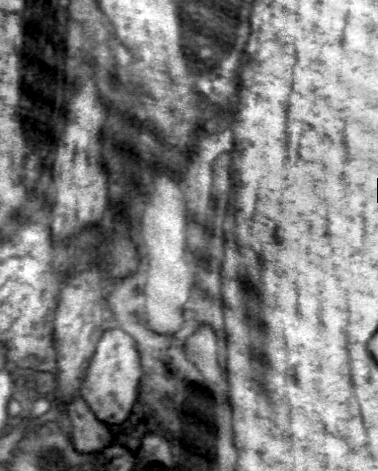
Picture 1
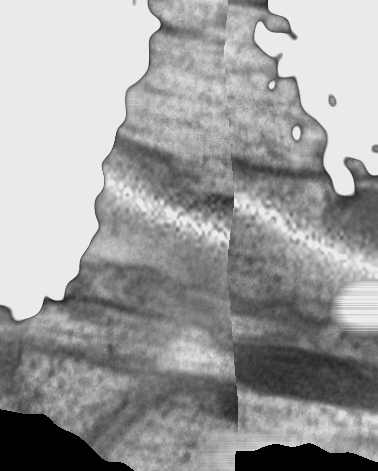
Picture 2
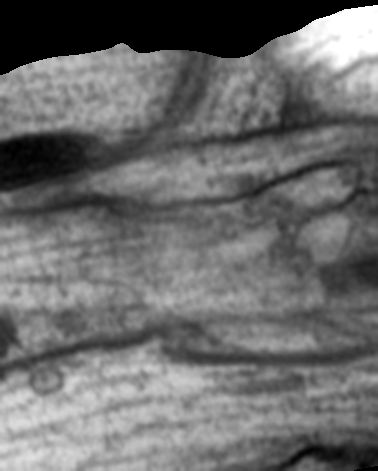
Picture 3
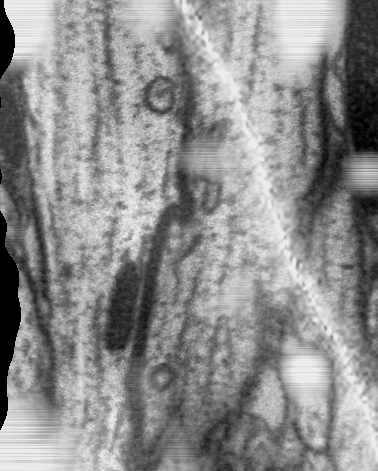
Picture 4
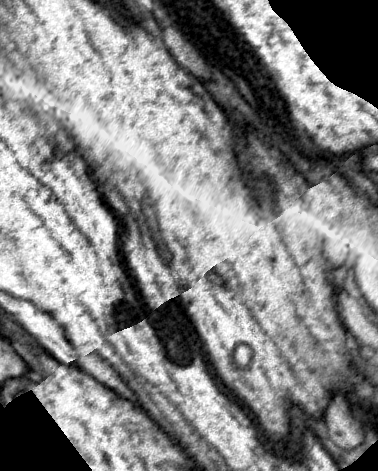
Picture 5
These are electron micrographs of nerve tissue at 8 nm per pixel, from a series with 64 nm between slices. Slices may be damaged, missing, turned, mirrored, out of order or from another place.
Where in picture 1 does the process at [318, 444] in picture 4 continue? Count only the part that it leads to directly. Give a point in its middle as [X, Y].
[109, 388]

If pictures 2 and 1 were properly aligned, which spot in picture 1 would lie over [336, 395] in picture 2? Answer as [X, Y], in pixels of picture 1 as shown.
[31, 39]

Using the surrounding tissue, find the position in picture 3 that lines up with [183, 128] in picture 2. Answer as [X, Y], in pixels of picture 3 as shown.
[196, 391]

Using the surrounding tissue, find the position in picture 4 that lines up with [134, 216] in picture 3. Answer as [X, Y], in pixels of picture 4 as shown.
[299, 191]

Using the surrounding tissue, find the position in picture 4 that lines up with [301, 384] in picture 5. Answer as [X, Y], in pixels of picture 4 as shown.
[192, 436]

